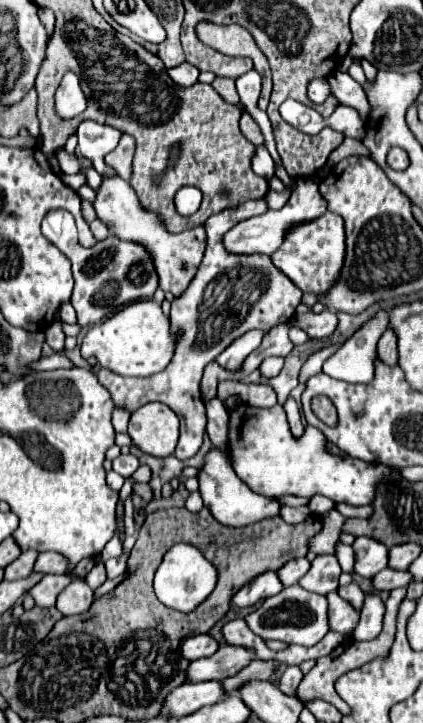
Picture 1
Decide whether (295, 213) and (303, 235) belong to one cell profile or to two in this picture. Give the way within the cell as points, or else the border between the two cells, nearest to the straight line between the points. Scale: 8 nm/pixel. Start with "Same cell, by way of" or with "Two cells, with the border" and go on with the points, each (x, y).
Two cells, with the border (271, 255), (280, 248), (281, 243), (284, 243), (285, 237), (292, 228), (297, 228), (302, 224), (306, 224), (306, 222), (317, 220), (328, 211)

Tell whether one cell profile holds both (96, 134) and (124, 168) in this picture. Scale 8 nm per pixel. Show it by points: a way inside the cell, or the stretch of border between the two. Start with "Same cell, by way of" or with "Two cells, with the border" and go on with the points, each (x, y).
Two cells, with the border (116, 174), (115, 169), (110, 168), (105, 163), (104, 158), (107, 156), (107, 153), (116, 148), (123, 133)

